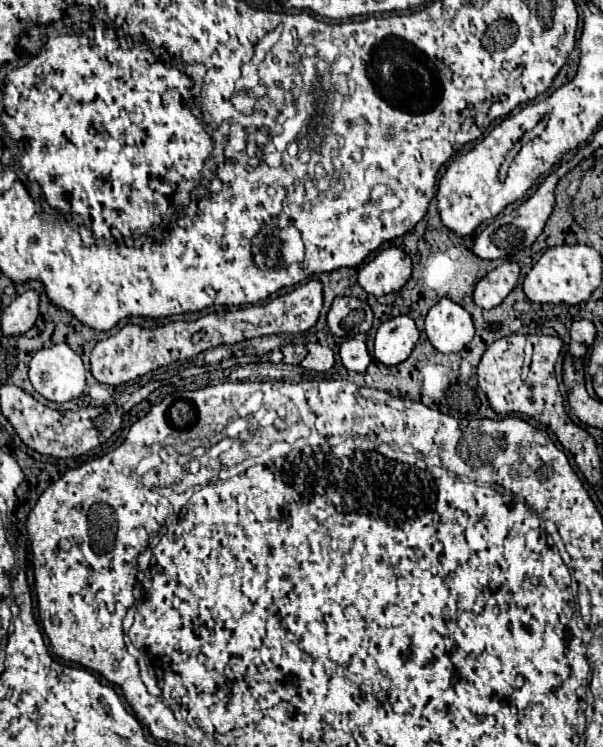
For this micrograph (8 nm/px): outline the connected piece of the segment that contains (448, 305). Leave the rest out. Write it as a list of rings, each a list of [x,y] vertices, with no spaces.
[[[443,297],[425,315],[425,333],[437,351],[457,353],[473,339],[475,327],[469,311]]]

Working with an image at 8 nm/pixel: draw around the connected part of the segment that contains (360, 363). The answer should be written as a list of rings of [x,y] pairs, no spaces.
[[[347,339],[339,347],[339,357],[341,357],[343,367],[347,371],[355,371],[355,373],[363,373],[371,363],[365,341],[359,341],[359,339]]]

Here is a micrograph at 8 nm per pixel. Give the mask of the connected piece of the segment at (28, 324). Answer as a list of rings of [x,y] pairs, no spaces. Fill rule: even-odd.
[[[29,289],[21,293],[5,311],[1,319],[1,329],[5,335],[19,335],[33,327],[39,315],[39,293]]]

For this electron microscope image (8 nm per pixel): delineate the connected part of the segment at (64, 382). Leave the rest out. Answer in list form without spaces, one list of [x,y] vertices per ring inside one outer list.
[[[67,345],[39,349],[29,363],[29,379],[39,395],[63,403],[79,397],[85,389],[85,367],[81,357]]]

